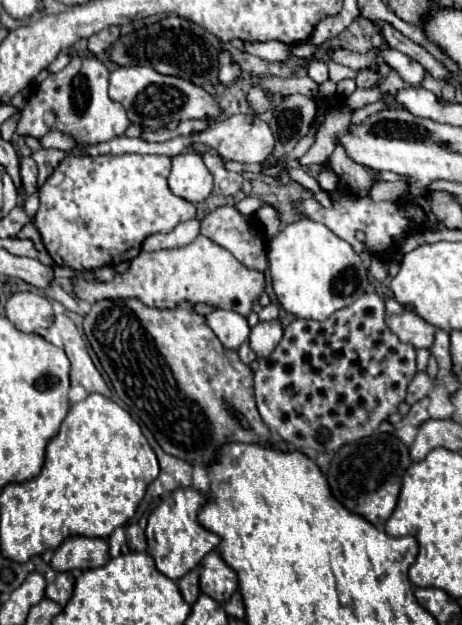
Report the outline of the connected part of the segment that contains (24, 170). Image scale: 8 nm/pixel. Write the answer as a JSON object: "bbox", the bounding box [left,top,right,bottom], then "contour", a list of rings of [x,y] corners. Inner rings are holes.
{"bbox":[21,157,37,195],"contour":[[[31,157],[21,159],[21,177],[23,177],[23,187],[31,195],[37,191],[37,165]]]}

